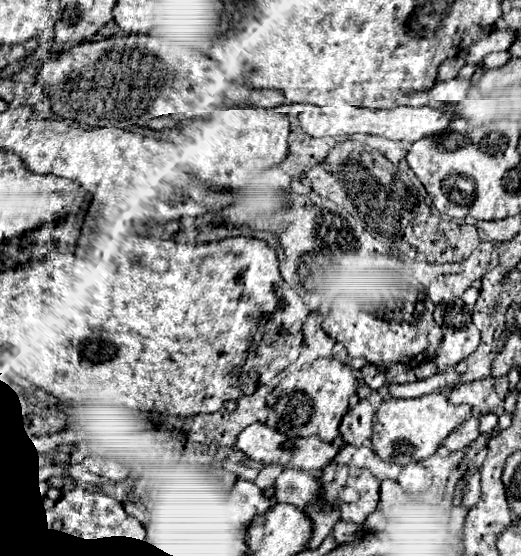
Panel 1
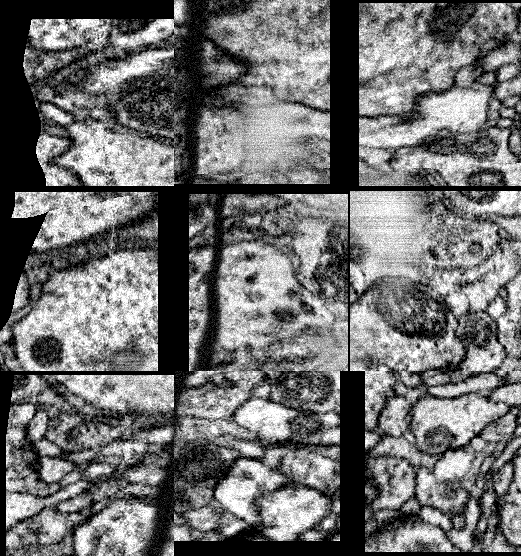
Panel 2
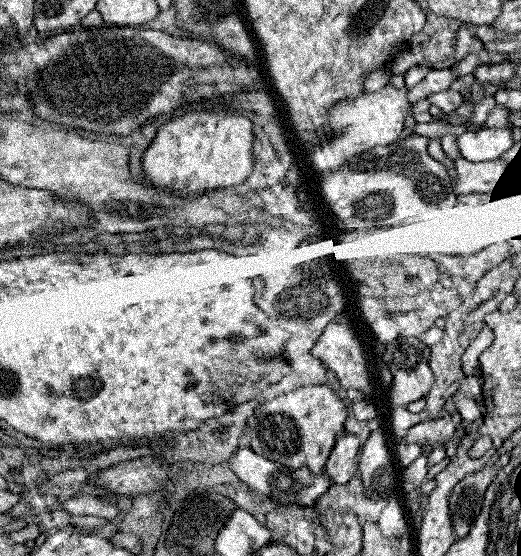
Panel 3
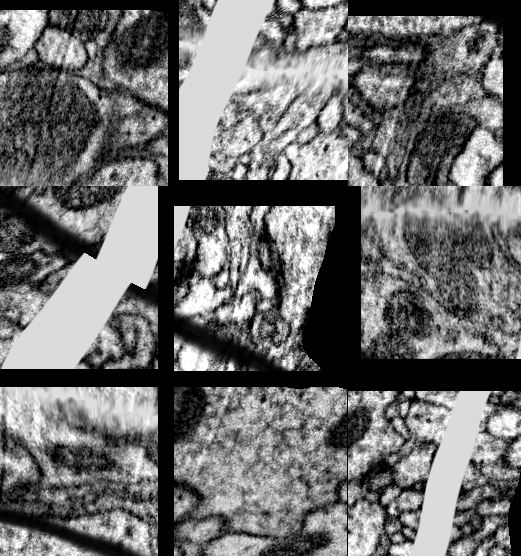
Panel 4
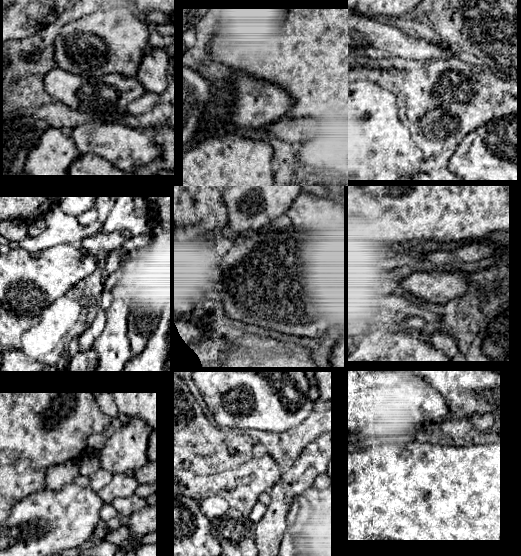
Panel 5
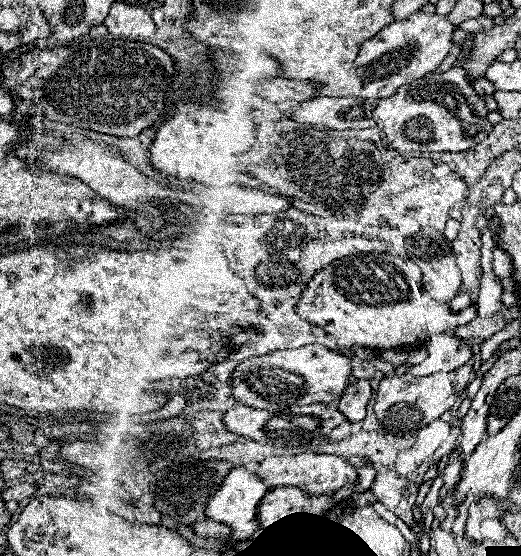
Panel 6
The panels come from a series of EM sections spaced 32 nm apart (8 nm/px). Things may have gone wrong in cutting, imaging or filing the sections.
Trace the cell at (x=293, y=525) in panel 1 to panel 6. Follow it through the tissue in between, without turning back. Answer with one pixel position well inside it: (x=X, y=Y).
(x=281, y=507)

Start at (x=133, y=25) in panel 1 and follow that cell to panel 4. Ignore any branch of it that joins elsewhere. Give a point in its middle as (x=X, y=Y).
(x=58, y=49)

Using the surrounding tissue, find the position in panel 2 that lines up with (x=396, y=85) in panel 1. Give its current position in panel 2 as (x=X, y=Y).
(x=415, y=91)

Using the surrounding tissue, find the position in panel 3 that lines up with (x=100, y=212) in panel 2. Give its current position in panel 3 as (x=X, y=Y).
(x=10, y=223)

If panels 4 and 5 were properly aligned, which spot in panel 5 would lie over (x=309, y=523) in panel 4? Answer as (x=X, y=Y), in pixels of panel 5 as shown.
(x=18, y=512)

